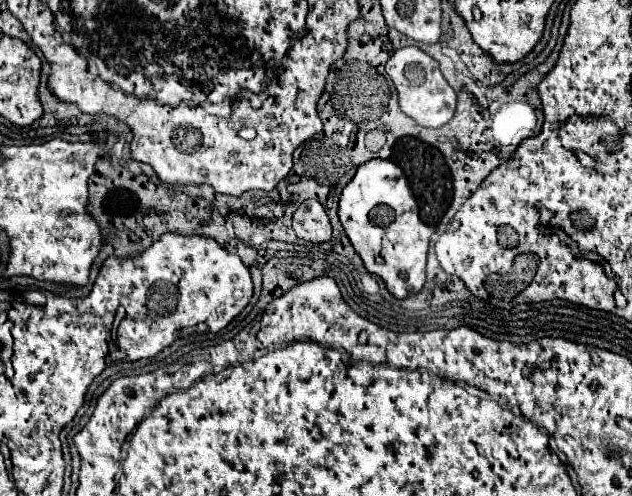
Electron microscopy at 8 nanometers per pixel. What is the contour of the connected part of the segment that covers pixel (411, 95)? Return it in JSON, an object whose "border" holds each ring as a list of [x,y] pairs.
{"border":[[[403,47],[391,55],[385,69],[395,83],[395,89],[399,93],[399,105],[405,115],[413,117],[423,127],[441,127],[451,121],[451,115],[455,113],[457,93],[445,81],[439,63],[433,57],[429,57],[419,47]]]}

